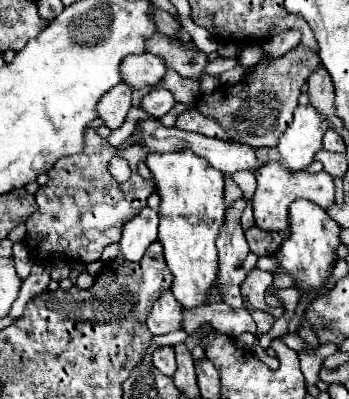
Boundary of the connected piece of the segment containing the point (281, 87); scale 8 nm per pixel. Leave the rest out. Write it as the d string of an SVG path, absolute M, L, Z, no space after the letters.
M291 50L287 56L279 60L265 58L259 62L259 66L251 76L245 76L235 86L221 86L217 92L209 96L201 96L195 108L203 116L215 118L229 134L229 138L235 142L243 142L251 146L275 146L279 136L287 130L287 126L293 120L301 86L307 82L309 74L317 70L317 66L319 66L319 56L311 56L311 52Z

